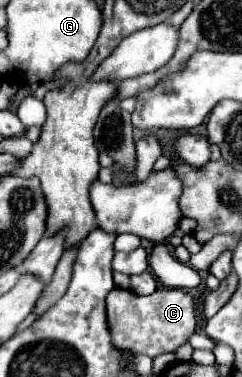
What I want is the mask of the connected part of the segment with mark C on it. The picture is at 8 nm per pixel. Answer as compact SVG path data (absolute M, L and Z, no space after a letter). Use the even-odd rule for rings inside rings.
M161 287L153 295L137 295L127 289L113 289L107 295L107 321L113 337L113 345L133 355L157 357L177 351L195 333L195 301L193 295L183 289Z

